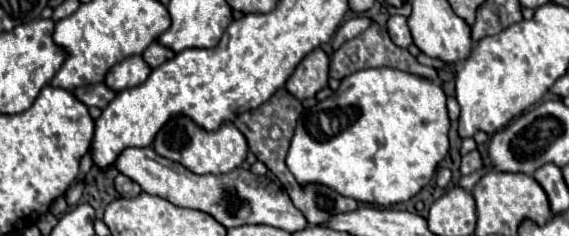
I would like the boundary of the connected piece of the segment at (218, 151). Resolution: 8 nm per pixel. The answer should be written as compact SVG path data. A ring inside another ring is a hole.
M176 117L164 125L164 131L160 131L160 135L156 135L154 151L170 161L182 163L192 173L224 175L228 171L238 169L246 161L248 143L234 123L224 123L218 131L204 131L202 127L192 123L192 119Z

